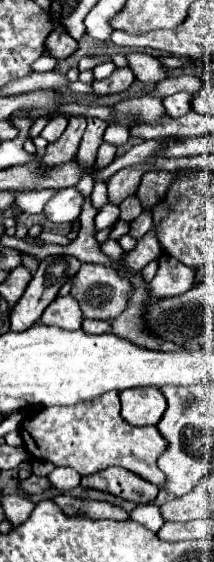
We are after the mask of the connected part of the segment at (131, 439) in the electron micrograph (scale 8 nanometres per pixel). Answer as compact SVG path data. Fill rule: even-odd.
M106 392L100 400L88 400L88 404L74 404L72 408L42 408L22 422L20 434L32 458L52 462L58 468L70 466L80 476L96 474L108 466L122 466L156 486L164 484L156 458L164 452L166 442L156 426L136 428L120 416L118 392Z

